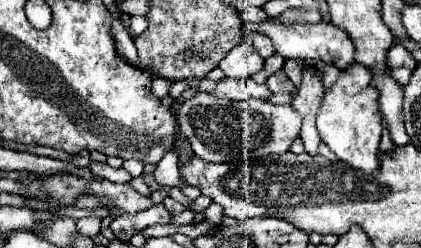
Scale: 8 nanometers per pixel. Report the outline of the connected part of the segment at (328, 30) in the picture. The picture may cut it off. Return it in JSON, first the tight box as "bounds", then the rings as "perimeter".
{"bounds":[242,18,354,68],"perimeter":[[[266,18],[258,24],[242,24],[242,32],[244,32],[244,36],[252,36],[254,32],[262,32],[262,34],[270,36],[276,50],[284,58],[320,60],[324,64],[334,64],[338,68],[350,66],[354,62],[354,44],[352,44],[350,36],[344,34],[344,30],[340,30],[332,24],[326,24],[326,22],[320,22],[320,24],[298,22],[298,24],[292,24],[292,26],[284,26],[284,22],[276,22],[276,18]]]}

